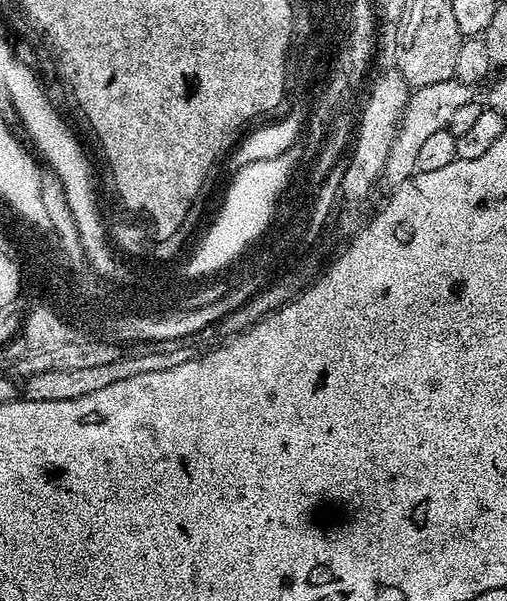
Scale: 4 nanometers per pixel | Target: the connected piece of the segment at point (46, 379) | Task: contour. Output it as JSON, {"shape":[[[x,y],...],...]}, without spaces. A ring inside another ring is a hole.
{"shape":[[[178,344],[175,350],[150,350],[147,354],[130,354],[119,356],[112,364],[100,364],[100,368],[56,368],[48,372],[36,372],[25,379],[20,386],[20,394],[27,402],[32,400],[76,400],[80,396],[88,396],[100,388],[108,388],[108,384],[116,384],[116,380],[126,380],[128,376],[140,376],[143,372],[162,372],[164,368],[176,368],[176,364],[184,364],[192,357],[192,350]]]}

